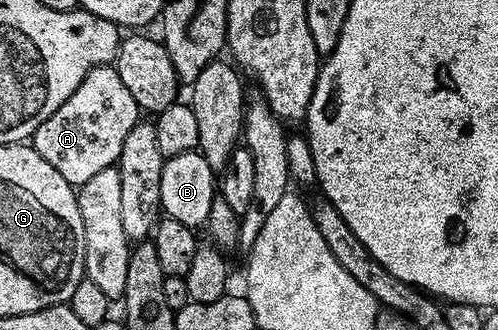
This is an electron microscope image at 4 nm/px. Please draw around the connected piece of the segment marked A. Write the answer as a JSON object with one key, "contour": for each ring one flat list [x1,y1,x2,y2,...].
{"contour":[[100,65,92,68,74,94,42,122,30,142,69,185,79,188,99,170,111,168,119,161,126,136,140,122,138,115,140,109,115,67]]}

